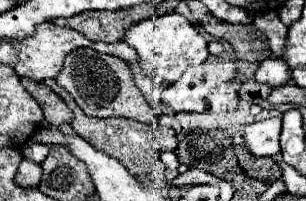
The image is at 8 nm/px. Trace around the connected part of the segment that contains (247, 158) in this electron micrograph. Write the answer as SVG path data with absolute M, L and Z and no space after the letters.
M236 146L234 152L238 156L238 164L244 168L248 176L256 180L264 180L264 182L274 182L282 176L282 170L278 168L278 164L272 158L256 158L242 146Z

